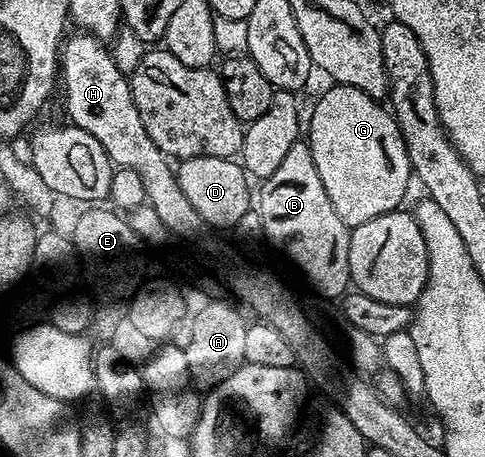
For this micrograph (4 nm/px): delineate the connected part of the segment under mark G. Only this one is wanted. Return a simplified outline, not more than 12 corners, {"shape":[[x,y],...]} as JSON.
{"shape":[[333,83],[306,139],[349,226],[397,211],[414,173],[396,117]]}

